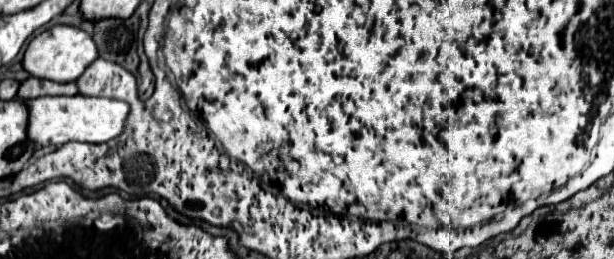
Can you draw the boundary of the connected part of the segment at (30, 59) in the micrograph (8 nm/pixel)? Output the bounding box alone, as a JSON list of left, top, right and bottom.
[23,25,99,83]

